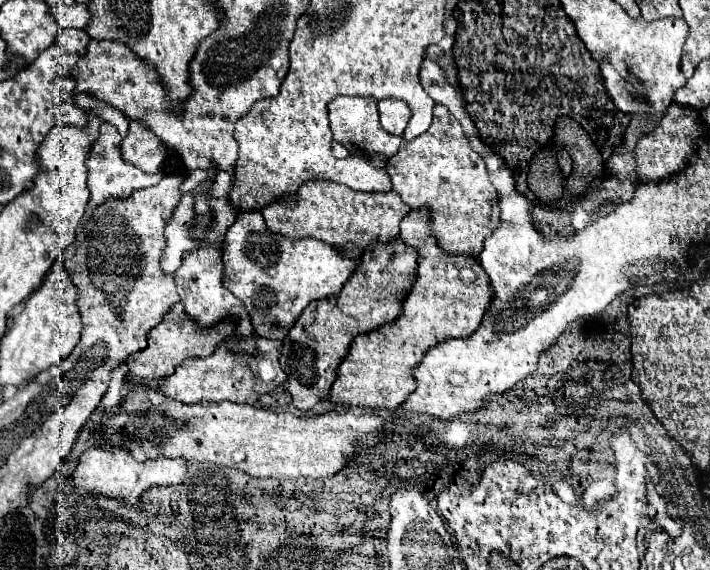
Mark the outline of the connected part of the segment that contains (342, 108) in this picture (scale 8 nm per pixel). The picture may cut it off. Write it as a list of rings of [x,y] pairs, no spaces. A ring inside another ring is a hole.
[[[337,96],[329,102],[329,122],[331,122],[331,132],[333,140],[343,144],[349,154],[359,154],[367,158],[373,152],[383,152],[385,156],[393,156],[403,138],[401,136],[391,136],[387,134],[381,124],[379,124],[379,114],[377,114],[377,102],[373,98],[361,98],[361,96]]]

